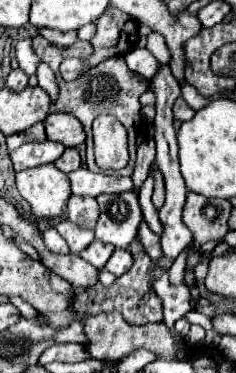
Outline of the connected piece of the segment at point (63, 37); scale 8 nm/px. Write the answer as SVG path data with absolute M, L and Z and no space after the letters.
M39 28L39 34L43 38L47 38L51 44L57 44L59 48L69 46L69 44L73 44L77 40L75 32L59 32L59 30L49 30L49 28Z

